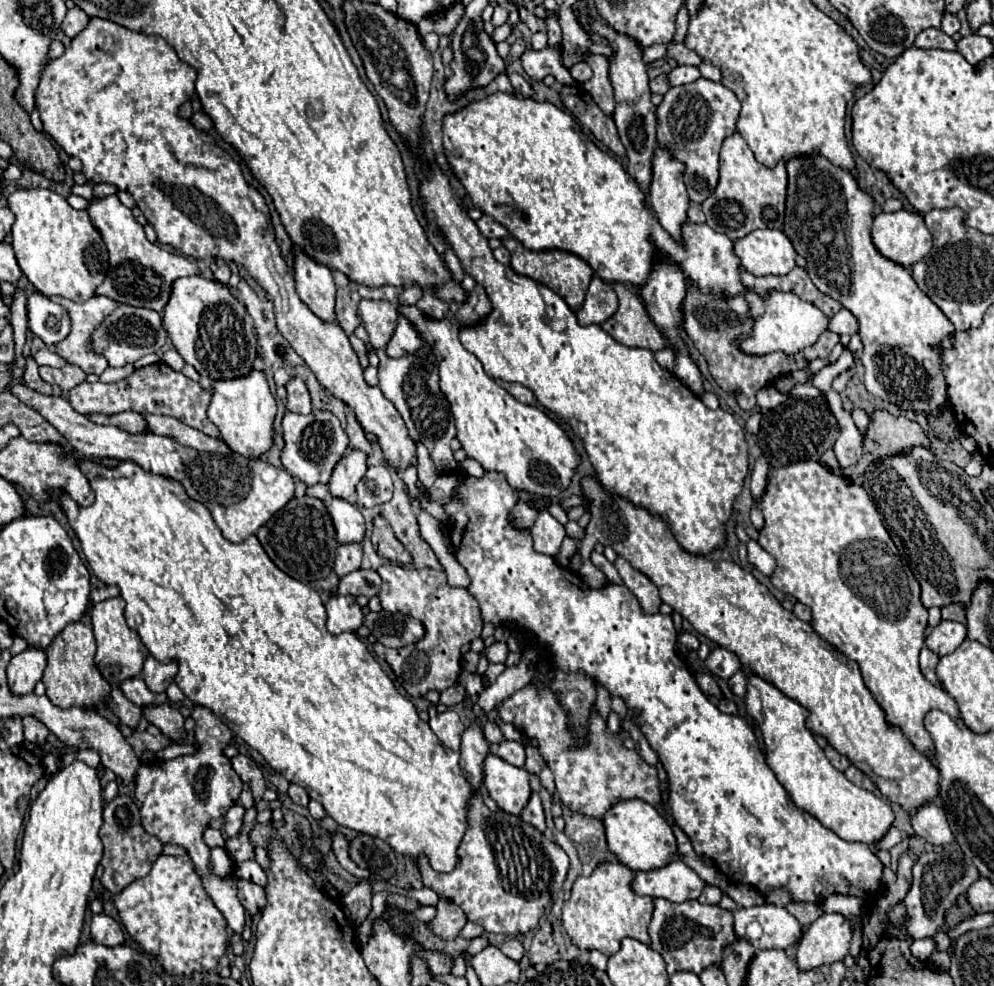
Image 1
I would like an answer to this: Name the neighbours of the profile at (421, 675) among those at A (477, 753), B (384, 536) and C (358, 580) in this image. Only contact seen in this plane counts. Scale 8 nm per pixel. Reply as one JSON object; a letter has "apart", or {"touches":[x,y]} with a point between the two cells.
{"A":"apart","B":{"touches":[398,563]},"C":{"touches":[381,581]}}

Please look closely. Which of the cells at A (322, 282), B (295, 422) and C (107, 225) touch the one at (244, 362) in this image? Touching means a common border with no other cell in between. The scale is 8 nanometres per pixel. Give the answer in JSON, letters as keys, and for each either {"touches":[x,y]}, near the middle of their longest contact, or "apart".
{"A":"apart","B":"apart","C":{"touches":[171,288]}}

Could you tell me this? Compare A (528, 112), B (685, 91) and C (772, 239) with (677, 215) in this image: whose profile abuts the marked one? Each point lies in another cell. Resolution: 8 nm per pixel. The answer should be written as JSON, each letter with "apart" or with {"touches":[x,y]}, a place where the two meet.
{"A":{"touches":[667,231]},"B":{"touches":[684,169]},"C":"apart"}

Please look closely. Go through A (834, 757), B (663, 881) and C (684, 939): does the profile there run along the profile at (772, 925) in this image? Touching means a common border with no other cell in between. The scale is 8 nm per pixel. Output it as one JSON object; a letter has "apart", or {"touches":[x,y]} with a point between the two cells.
{"A":"apart","B":"apart","C":{"touches":[733,927]}}

